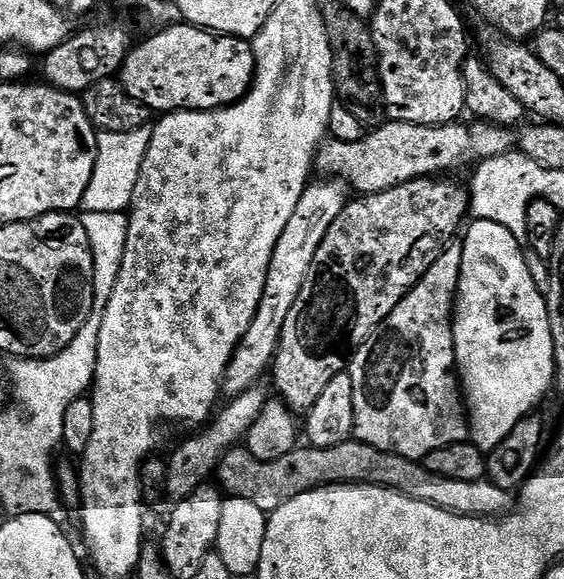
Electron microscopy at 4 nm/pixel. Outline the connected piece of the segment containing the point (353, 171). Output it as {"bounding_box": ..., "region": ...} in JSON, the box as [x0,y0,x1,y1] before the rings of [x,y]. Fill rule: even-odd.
{"bounding_box":[315,120,517,195],"region":[[[388,120],[386,124],[375,127],[380,129],[372,128],[357,143],[331,139],[320,145],[315,154],[315,169],[331,179],[342,178],[356,194],[366,195],[392,189],[418,177],[440,174],[437,172],[441,169],[449,169],[461,161],[487,161],[512,152],[517,145],[516,134],[510,128],[490,123],[471,123],[475,125],[468,129],[463,123],[414,125],[408,121]]]}

